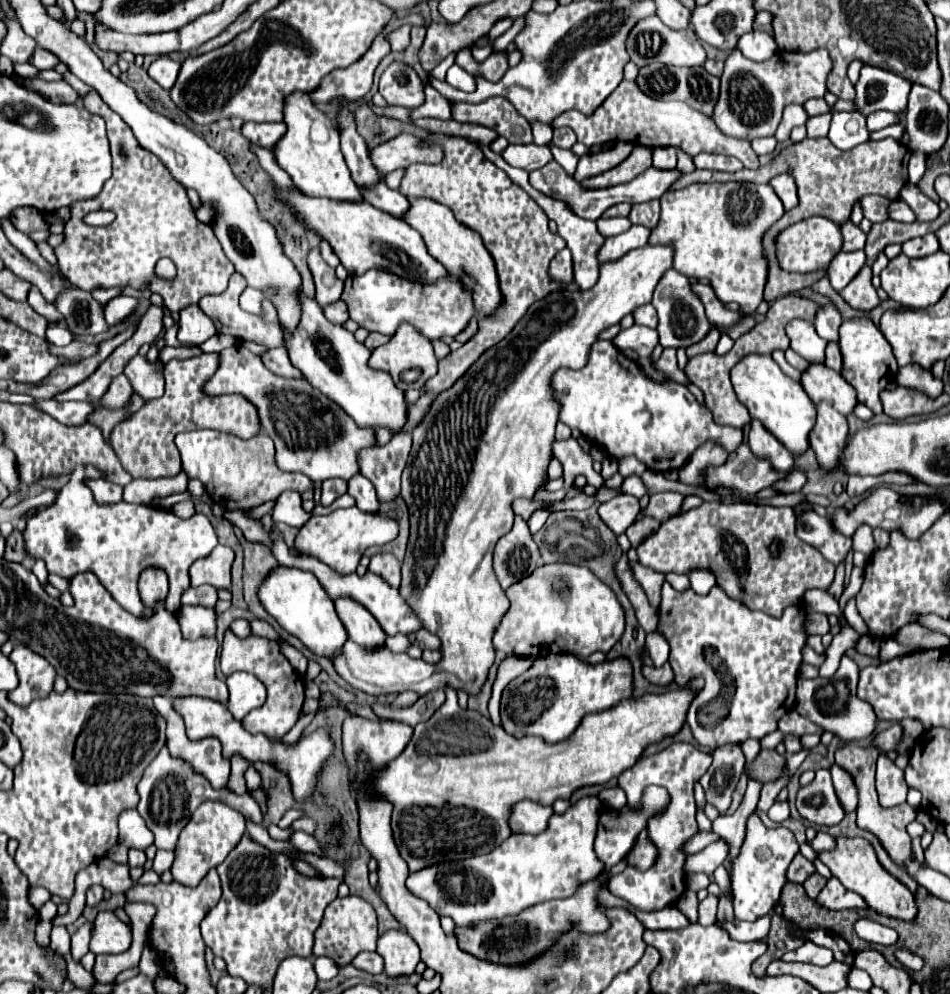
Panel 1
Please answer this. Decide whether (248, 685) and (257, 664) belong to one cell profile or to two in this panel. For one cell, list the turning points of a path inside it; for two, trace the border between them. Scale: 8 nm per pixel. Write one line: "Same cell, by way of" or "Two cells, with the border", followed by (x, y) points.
Two cells, with the border (227, 676), (232, 675), (235, 671), (246, 671), (259, 679), (267, 690), (267, 696), (263, 705), (246, 714), (241, 719), (241, 722)

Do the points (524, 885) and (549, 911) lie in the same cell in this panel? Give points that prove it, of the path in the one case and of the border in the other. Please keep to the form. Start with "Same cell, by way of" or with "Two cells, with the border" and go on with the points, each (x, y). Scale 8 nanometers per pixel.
Two cells, with the border (484, 922), (518, 915), (529, 907), (534, 907), (551, 899), (572, 897), (580, 889), (580, 886), (594, 880)

